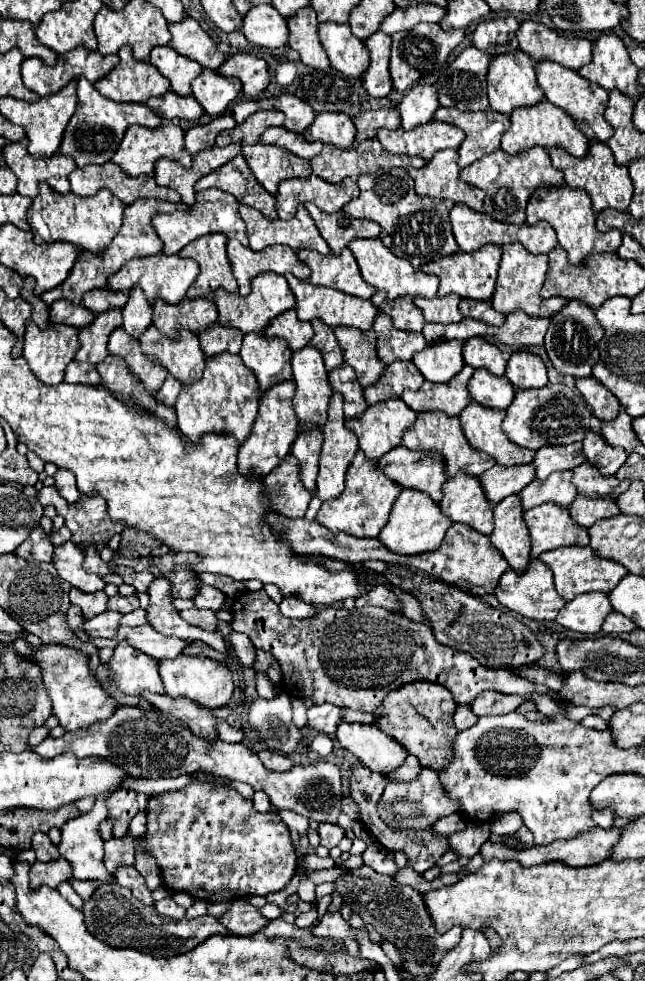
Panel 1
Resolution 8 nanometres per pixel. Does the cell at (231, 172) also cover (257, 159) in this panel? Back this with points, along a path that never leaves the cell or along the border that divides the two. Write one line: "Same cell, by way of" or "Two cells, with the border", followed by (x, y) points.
Two cells, with the border (241, 154), (250, 166), (258, 183), (268, 193), (276, 196)

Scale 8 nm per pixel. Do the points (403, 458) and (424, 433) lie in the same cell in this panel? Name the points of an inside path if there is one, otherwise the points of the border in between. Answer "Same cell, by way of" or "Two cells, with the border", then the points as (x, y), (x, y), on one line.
Two cells, with the border (402, 444), (404, 447), (414, 451), (436, 452), (440, 454), (444, 460), (447, 480)

